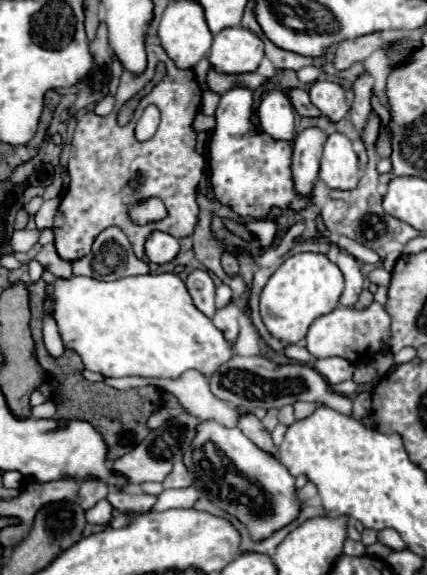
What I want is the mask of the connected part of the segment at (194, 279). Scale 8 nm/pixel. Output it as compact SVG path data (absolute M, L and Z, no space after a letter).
M194 269L192 273L188 273L188 277L186 277L186 289L188 289L188 293L194 299L194 305L206 317L212 317L212 313L216 311L216 305L214 305L214 281L208 275L208 271Z

